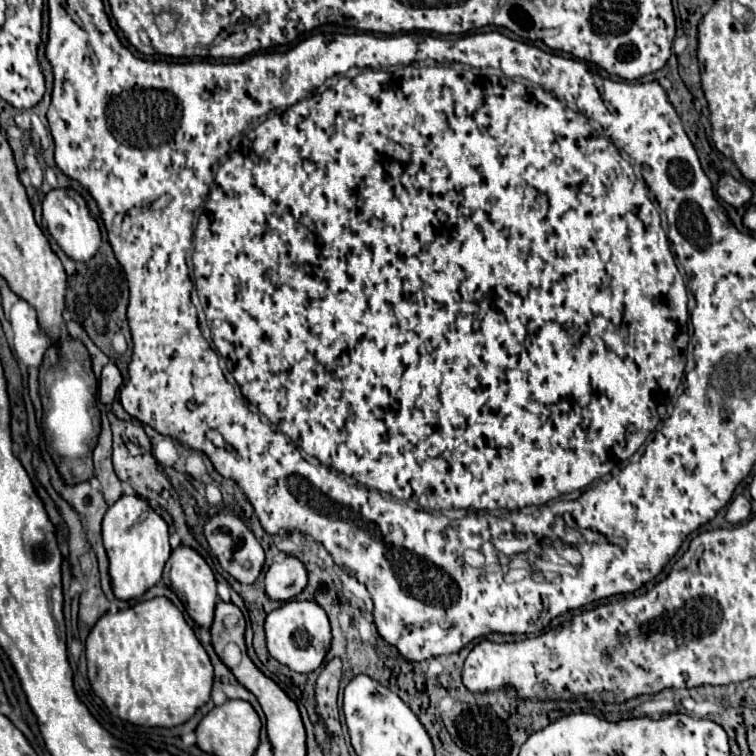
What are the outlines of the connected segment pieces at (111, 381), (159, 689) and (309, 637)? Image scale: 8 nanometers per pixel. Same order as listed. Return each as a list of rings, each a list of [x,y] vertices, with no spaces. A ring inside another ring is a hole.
[[[108,362],[102,370],[102,376],[100,376],[100,402],[112,404],[120,384],[122,384],[122,376],[120,376],[118,368],[112,362]]]
[[[154,598],[140,602],[116,614],[104,614],[90,630],[86,640],[88,680],[94,694],[120,720],[146,728],[174,728],[190,720],[198,708],[210,700],[214,668],[210,658],[182,612],[168,598]]]
[[[286,602],[284,606],[272,610],[264,622],[266,632],[266,646],[274,660],[288,666],[292,672],[310,674],[312,670],[320,668],[324,656],[330,648],[330,622],[326,612],[316,602]]]

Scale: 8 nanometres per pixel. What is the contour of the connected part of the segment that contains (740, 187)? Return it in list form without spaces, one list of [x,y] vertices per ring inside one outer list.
[[[726,174],[718,182],[718,196],[722,200],[726,200],[728,204],[732,204],[734,208],[742,208],[750,202],[752,190],[746,184],[742,184],[742,182],[738,182],[738,180],[734,180],[732,176]]]

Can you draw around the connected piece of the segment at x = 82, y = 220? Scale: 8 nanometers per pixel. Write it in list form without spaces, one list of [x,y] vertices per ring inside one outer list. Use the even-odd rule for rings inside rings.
[[[50,190],[42,200],[42,214],[48,222],[48,232],[64,254],[76,262],[88,262],[100,246],[100,228],[90,216],[88,206],[80,194],[74,190]]]

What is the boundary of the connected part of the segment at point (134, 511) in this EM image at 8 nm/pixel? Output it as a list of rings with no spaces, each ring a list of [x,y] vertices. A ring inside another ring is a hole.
[[[124,494],[114,506],[108,508],[102,522],[102,538],[110,560],[112,592],[118,600],[138,598],[160,582],[164,564],[172,552],[168,536],[168,524],[150,508],[146,500],[138,496]]]

